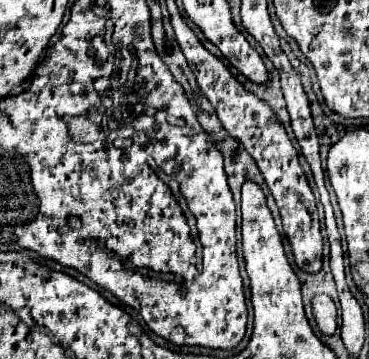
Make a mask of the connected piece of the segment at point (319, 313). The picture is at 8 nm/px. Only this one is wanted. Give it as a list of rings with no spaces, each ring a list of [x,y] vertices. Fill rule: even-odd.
[[[313,299],[313,315],[319,329],[325,335],[333,335],[337,329],[337,309],[333,299]]]

